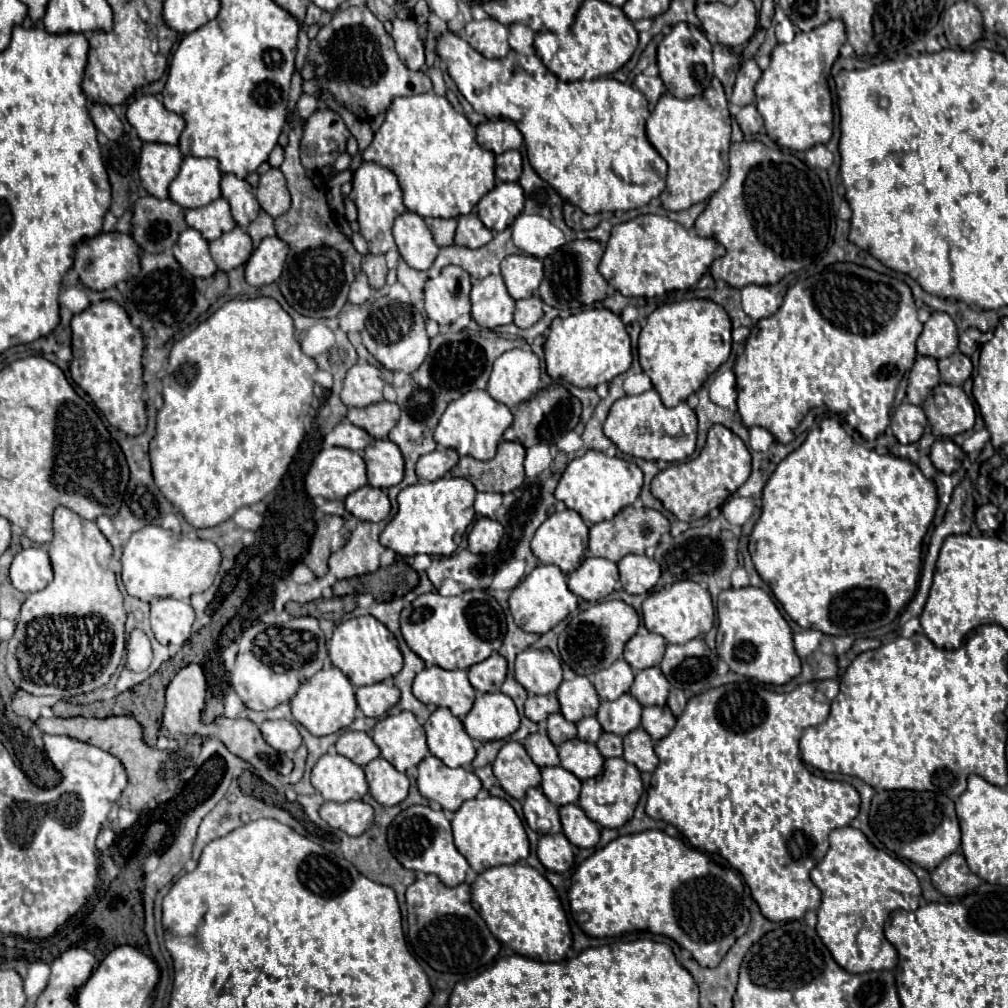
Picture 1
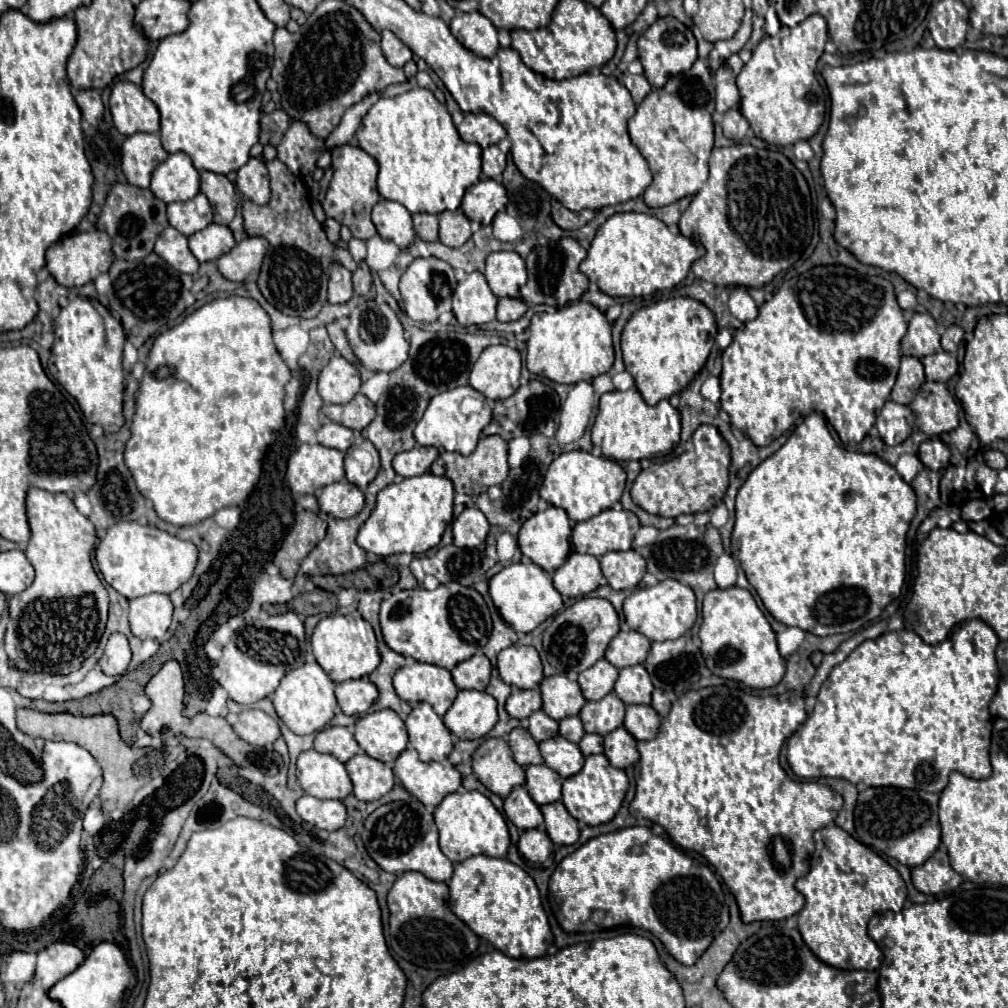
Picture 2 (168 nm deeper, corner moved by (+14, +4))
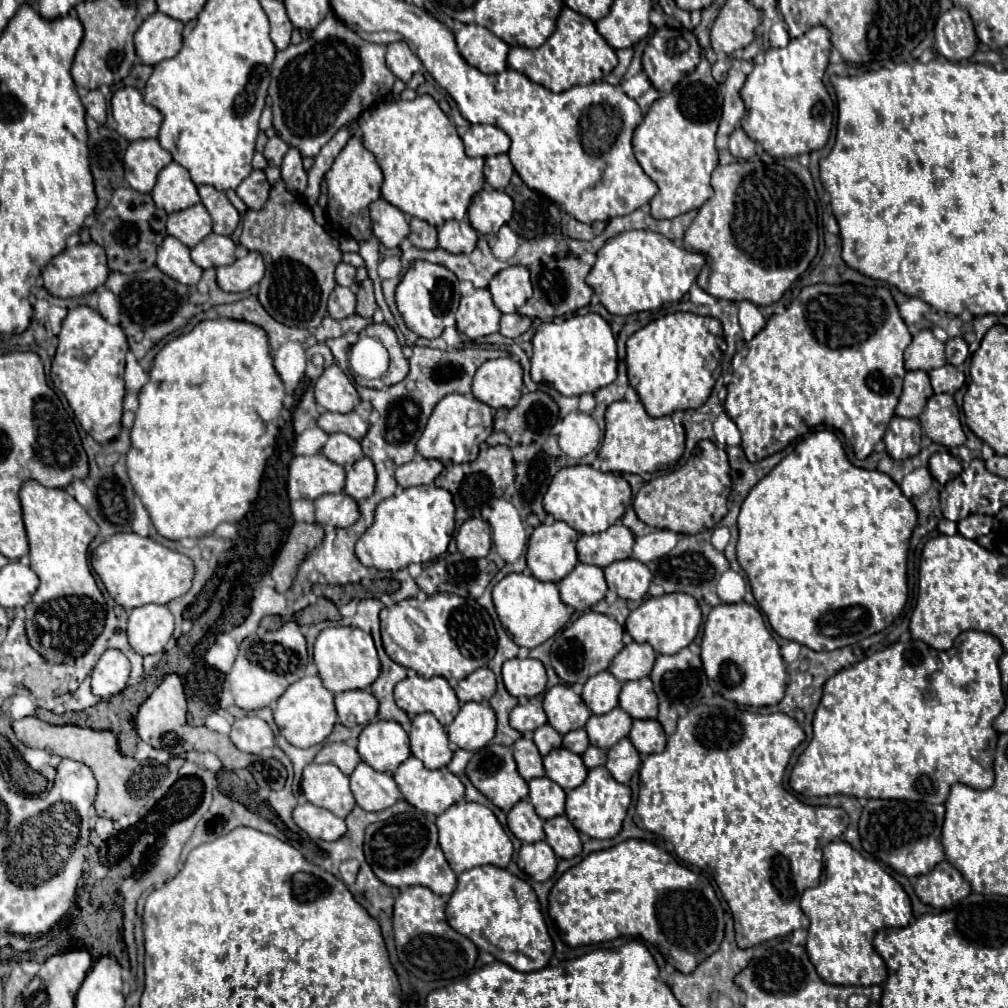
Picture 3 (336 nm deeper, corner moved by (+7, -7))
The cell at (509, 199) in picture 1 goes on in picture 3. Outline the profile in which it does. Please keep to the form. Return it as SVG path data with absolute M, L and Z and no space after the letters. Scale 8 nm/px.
M486 188L476 198L472 198L468 206L468 220L474 230L482 234L498 232L502 224L506 224L513 216L514 203L512 198L494 188Z

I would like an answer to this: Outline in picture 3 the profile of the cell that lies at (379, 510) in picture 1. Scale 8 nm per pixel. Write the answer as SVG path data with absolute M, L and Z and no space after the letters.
M324 494L314 500L314 510L316 510L316 522L322 526L336 526L336 528L346 528L352 526L360 512L358 506L348 494Z

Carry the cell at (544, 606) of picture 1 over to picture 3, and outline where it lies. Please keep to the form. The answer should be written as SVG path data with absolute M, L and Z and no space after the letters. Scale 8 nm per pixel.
M508 574L492 588L492 600L496 606L496 614L502 626L510 632L512 640L518 646L536 648L548 638L552 638L558 630L566 626L570 620L570 612L566 604L560 600L558 588L552 582L540 582L534 576L526 574Z

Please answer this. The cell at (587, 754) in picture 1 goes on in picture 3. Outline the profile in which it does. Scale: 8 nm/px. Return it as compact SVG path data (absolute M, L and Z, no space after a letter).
M556 748L548 756L544 756L544 770L546 776L566 792L578 788L588 774L582 758L566 748Z

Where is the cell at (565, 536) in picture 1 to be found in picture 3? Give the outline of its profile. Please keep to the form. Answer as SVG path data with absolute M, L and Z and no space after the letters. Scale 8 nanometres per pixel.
M566 522L540 524L528 542L528 568L540 582L560 582L578 562L578 534Z

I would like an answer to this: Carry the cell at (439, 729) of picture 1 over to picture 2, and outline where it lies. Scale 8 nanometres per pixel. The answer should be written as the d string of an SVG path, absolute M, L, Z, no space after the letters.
M419 703L409 713L405 727L421 761L445 761L455 747L451 731L429 703Z

